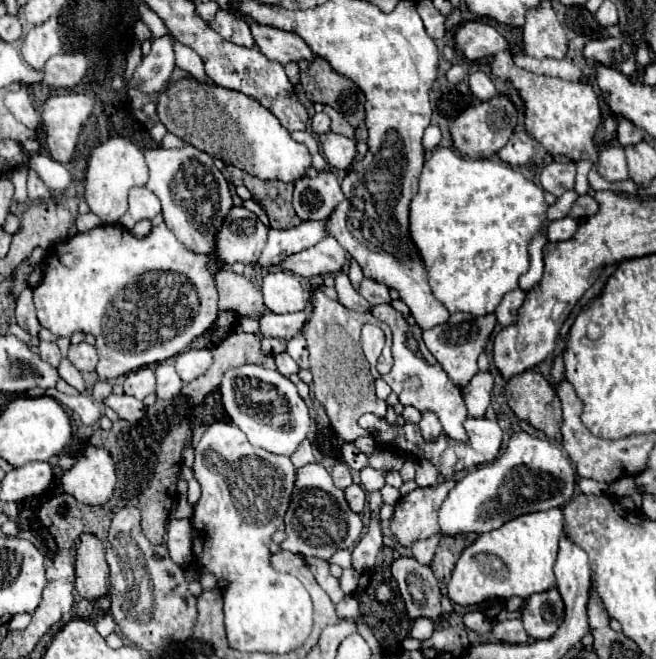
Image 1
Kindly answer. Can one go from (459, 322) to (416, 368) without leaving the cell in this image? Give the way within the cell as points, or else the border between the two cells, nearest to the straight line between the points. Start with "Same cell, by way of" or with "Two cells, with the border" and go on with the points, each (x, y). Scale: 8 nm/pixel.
Two cells, with the border (423, 330), (423, 340), (426, 347), (442, 366), (446, 375), (454, 382), (454, 385), (461, 388)

